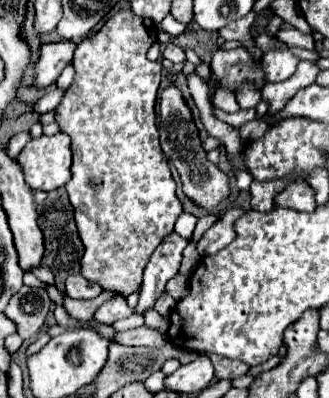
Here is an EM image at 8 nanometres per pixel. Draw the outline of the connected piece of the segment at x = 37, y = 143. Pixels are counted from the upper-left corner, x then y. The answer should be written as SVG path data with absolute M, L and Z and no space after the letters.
M68 134L40 136L30 140L18 154L26 184L32 190L56 190L70 180L72 150Z

